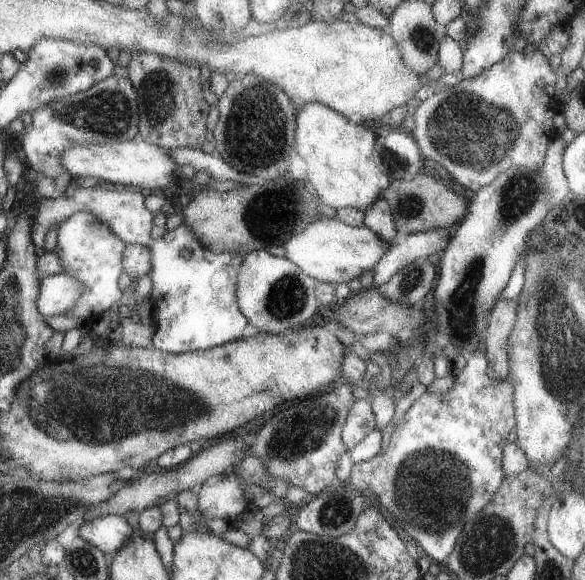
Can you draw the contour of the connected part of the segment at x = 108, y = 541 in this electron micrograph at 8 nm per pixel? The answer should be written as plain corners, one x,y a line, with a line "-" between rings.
109,514
78,523
78,535
105,554
114,556
131,540
133,528
123,516

